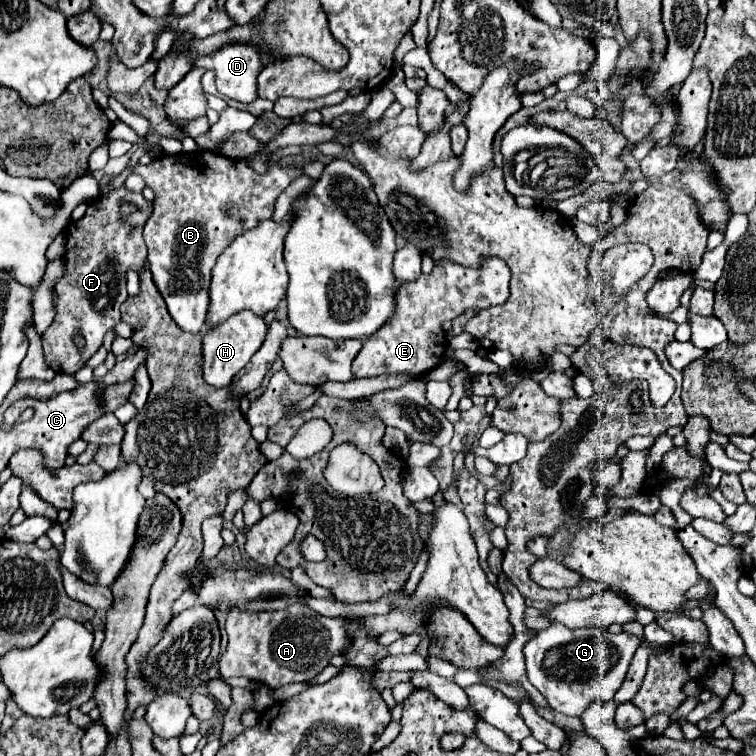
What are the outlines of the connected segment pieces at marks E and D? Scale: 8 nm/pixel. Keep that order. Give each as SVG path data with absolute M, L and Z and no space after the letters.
M488 256L478 268L466 268L452 260L440 260L430 274L422 274L410 284L402 284L396 290L396 314L374 336L364 340L362 350L352 362L354 378L376 378L382 374L410 374L414 378L424 376L436 368L446 356L446 334L442 330L444 320L454 320L466 308L484 310L488 306L502 304L508 298L510 268L504 260Z
M230 44L214 56L196 60L194 66L212 68L216 72L216 86L222 96L250 104L258 98L256 78L266 64L256 48L248 44Z

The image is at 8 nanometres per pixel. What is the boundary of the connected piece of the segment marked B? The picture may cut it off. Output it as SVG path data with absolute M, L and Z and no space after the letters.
M180 152L180 154L174 154L174 156L162 154L162 156L158 156L158 158L152 158L152 162L146 164L146 166L138 164L134 170L136 170L136 172L144 178L144 182L146 182L150 188L154 188L154 192L156 192L156 198L154 198L154 214L150 216L150 220L148 220L146 226L144 226L144 242L146 242L148 252L150 252L150 254L148 254L148 264L150 264L150 272L152 272L154 284L156 284L158 292L162 294L162 298L164 298L164 302L166 302L166 306L168 306L168 312L170 312L170 316L174 318L174 322L176 322L184 332L198 334L198 332L202 332L202 328L204 328L204 324L206 324L206 308L210 306L210 290L208 290L208 288L210 288L210 272L212 272L212 268L214 268L218 256L226 250L226 246L230 246L230 242L232 242L238 234L242 234L242 232L248 230L248 228L254 228L260 220L266 220L266 218L272 216L276 198L286 190L286 186L288 186L292 180L296 180L300 174L304 174L304 172L302 172L302 166L296 164L296 166L286 166L286 168L282 168L278 162L270 160L266 174L258 174L258 172L254 172L254 170L250 168L248 160L230 160L230 158L226 158L226 156L218 154L218 152L192 152L192 154Z

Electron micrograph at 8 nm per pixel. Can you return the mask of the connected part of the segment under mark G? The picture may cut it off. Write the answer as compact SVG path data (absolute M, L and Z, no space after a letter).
M552 624L524 646L528 680L544 694L556 712L580 716L590 702L614 698L640 644L642 640L626 632L610 634L600 628L566 628L564 624Z

